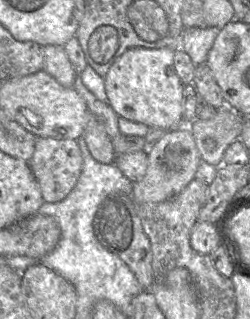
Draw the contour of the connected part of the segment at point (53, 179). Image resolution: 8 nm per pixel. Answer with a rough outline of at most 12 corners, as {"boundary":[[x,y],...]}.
{"boundary":[[38,137],[28,165],[43,200],[75,187],[83,159],[76,140]]}

